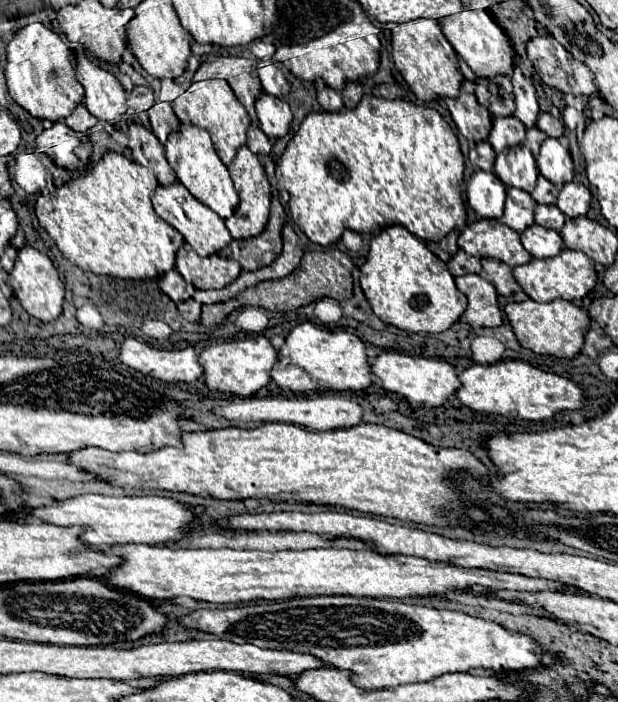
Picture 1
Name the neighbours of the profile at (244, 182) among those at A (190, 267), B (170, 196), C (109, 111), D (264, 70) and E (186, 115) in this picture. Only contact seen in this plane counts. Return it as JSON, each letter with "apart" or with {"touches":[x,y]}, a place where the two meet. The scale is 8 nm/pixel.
{"A":"apart","B":{"touches":[227,229]},"C":"apart","D":"apart","E":{"touches":[235,154]}}

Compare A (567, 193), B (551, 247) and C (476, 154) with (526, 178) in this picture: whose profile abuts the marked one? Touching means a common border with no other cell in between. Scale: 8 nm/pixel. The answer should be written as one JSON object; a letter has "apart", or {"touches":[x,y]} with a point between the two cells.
{"A":"apart","B":"apart","C":{"touches":[494,162]}}

